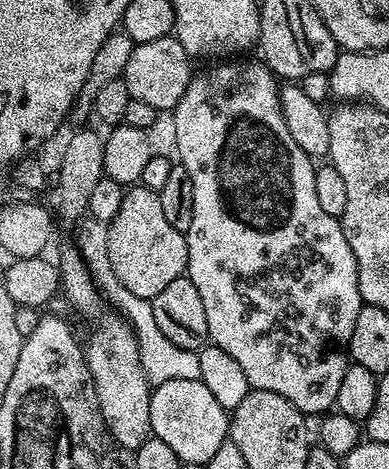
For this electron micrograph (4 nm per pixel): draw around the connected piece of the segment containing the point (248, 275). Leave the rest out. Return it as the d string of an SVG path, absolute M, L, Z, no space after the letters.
M239 58L234 62L219 62L216 63L219 64L216 68L207 68L204 72L196 71L191 77L185 94L181 94L181 102L177 102L177 106L173 110L177 124L177 160L178 163L185 166L185 170L189 170L189 179L193 181L193 222L189 222L189 230L185 233L187 237L187 270L185 275L193 282L193 286L197 286L201 302L205 306L205 322L209 322L207 335L210 343L215 344L221 350L225 350L225 354L229 354L236 360L241 366L241 370L245 370L245 378L249 381L252 388L273 390L273 394L281 394L281 398L293 402L293 406L297 406L299 411L304 414L312 414L311 412L327 414L335 408L337 389L341 386L341 378L345 378L345 370L349 363L347 347L353 338L353 325L357 323L357 314L363 309L364 305L359 293L359 287L357 286L357 258L353 258L353 250L349 250L349 242L345 242L345 234L343 233L340 217L333 214L325 214L325 209L321 207L317 199L317 189L313 182L316 165L313 163L312 157L307 156L305 150L301 150L301 146L297 146L297 142L293 142L293 134L289 134L289 126L285 126L283 104L279 100L280 85L277 83L275 73L267 69L267 65L258 59L255 59L256 61L243 59L247 58Z

